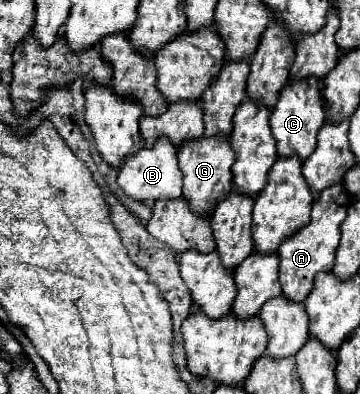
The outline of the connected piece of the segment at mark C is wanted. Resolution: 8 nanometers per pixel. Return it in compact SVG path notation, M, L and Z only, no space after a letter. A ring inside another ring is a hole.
M315 77L305 79L305 81L289 81L287 87L281 91L279 101L271 113L269 125L271 133L277 141L277 155L279 157L299 157L305 161L317 145L317 131L325 123L325 109L323 109L323 99L319 93L319 81Z

